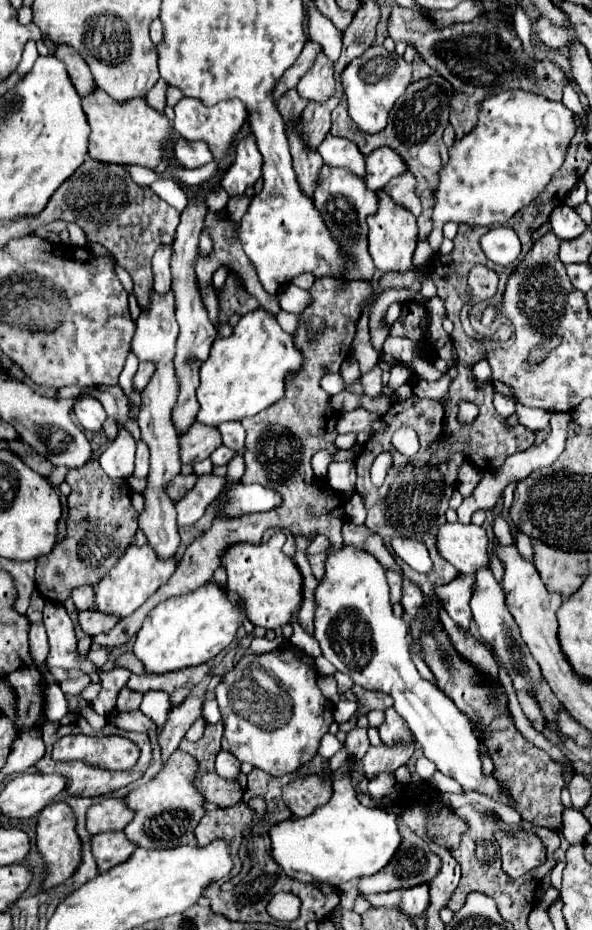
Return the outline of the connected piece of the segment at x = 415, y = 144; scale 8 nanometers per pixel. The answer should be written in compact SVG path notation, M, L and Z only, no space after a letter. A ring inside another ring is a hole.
M433 74L429 78L423 78L419 82L409 84L409 88L403 92L403 96L393 106L393 112L389 114L387 128L383 132L377 132L377 134L365 134L357 128L357 124L347 114L347 102L345 100L341 100L339 106L331 114L331 118L333 118L331 134L355 142L363 156L369 156L375 148L381 148L381 146L389 146L395 152L399 152L399 156L407 164L407 170L417 180L417 196L423 204L423 212L417 218L417 222L419 222L419 240L427 240L429 232L433 230L431 214L433 214L433 190L435 190L435 184L439 180L437 172L449 160L449 154L447 154L447 148L445 148L441 136L443 136L443 130L449 122L451 96L453 96L451 84L439 74Z

